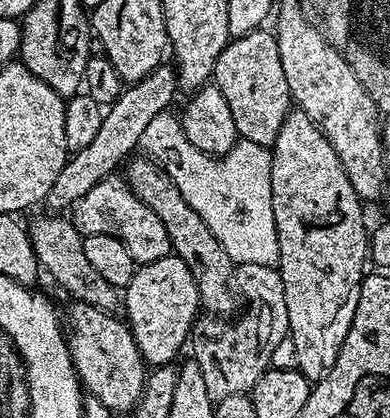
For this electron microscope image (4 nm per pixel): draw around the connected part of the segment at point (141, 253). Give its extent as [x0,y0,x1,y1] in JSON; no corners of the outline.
[72,175,171,265]

